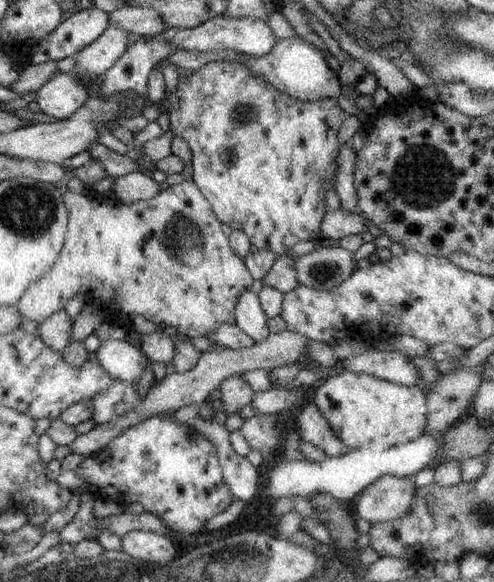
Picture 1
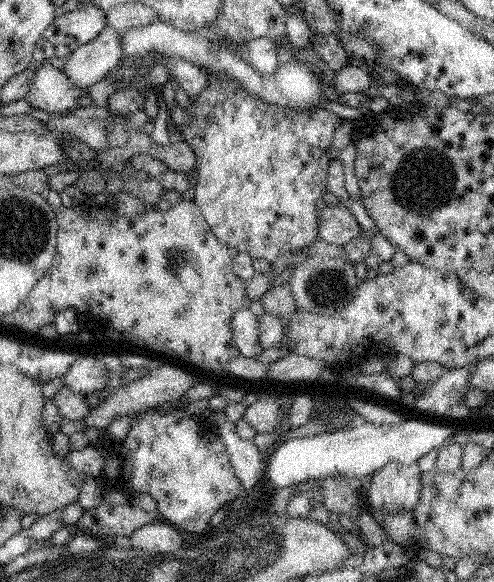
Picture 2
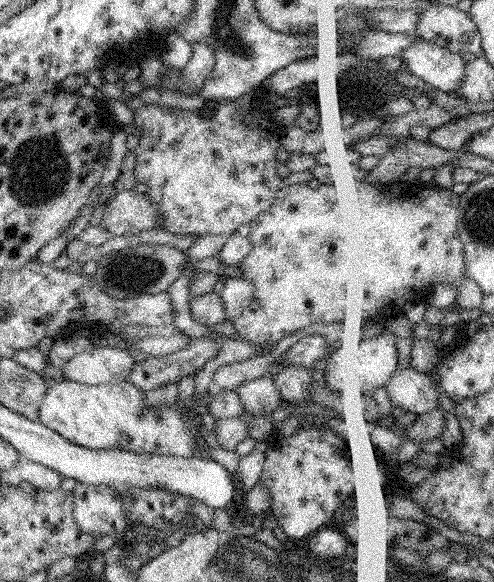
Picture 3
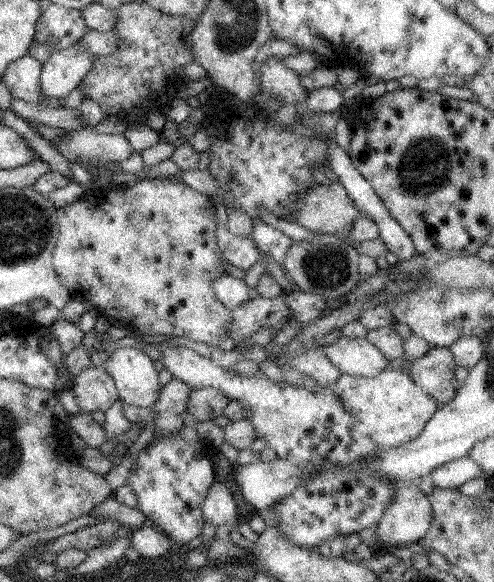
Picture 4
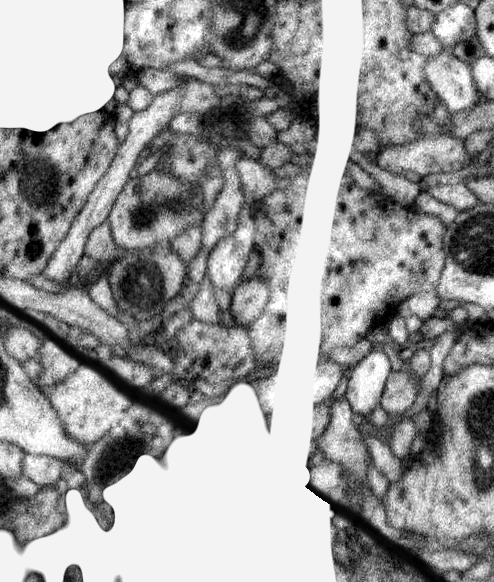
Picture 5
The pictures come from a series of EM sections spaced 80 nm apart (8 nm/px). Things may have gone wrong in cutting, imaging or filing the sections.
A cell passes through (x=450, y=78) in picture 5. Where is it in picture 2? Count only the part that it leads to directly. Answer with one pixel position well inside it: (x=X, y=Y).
(x=85, y=67)

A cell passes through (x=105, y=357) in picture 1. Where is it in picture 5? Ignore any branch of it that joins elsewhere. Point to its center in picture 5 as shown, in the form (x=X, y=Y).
(x=369, y=378)

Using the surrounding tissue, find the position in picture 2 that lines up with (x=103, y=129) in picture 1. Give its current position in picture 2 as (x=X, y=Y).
(x=102, y=136)

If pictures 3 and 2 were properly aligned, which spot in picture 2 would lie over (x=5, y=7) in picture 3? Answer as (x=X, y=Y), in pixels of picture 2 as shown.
(x=474, y=20)

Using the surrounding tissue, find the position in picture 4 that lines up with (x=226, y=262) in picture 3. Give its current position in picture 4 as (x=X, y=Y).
(x=252, y=262)

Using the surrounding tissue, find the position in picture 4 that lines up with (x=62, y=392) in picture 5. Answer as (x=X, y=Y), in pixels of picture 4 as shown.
(x=425, y=399)

